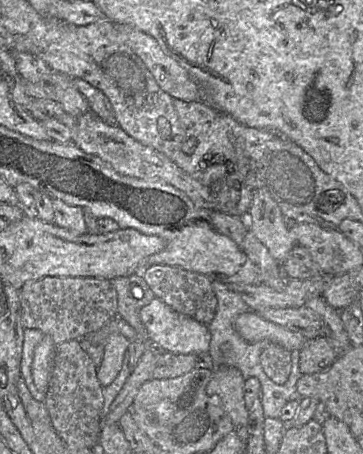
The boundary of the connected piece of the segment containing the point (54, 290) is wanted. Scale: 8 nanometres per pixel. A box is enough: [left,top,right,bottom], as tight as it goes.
[18,276,118,345]

